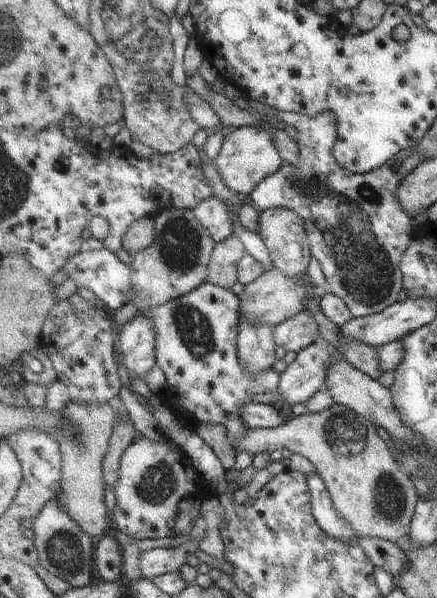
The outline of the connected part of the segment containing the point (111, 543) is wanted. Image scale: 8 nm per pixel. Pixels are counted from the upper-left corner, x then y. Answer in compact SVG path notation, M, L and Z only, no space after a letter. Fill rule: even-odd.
M115 537L95 541L94 567L104 581L116 582L124 576L123 549Z

